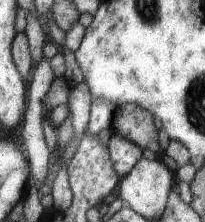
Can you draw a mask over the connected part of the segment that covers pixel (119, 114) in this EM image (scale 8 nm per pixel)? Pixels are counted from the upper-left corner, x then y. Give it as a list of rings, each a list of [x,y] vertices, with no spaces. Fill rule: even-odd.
[[[136,104],[118,105],[113,113],[111,129],[105,135],[122,134],[132,140],[137,146],[151,149],[158,155],[162,152],[158,144],[158,129],[155,126],[155,116]]]

